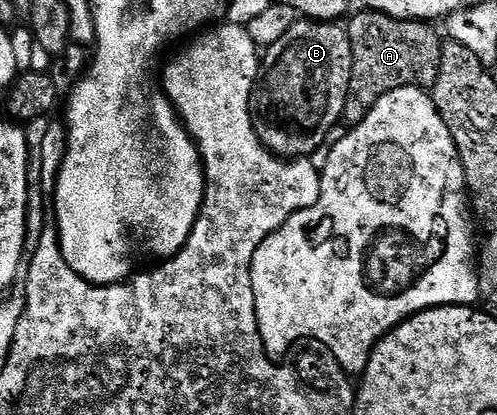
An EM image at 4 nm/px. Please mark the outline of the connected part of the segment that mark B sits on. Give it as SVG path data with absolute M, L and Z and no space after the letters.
M300 18L270 48L265 49L260 60L258 79L250 95L250 117L254 119L256 134L263 144L275 154L286 158L310 158L326 140L326 135L342 120L344 98L352 70L350 35L338 22Z

